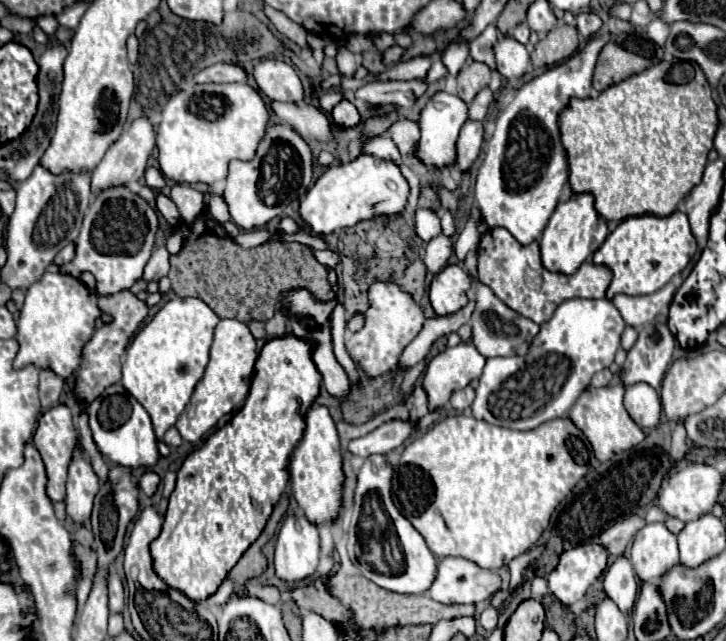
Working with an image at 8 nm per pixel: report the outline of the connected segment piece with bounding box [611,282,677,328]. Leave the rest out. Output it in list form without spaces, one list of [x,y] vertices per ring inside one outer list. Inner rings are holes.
[[[673,282],[665,284],[665,288],[649,294],[649,296],[627,296],[627,294],[617,294],[611,302],[615,308],[621,312],[623,320],[629,326],[643,326],[649,320],[655,320],[663,308],[667,308],[677,292],[677,286]]]

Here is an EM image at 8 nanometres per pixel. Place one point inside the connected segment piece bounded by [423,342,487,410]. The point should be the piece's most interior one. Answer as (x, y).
(452, 369)

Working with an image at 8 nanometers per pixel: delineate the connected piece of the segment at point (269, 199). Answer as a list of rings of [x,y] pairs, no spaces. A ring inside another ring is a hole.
[[[271,124],[267,126],[253,160],[233,160],[229,164],[229,176],[223,198],[229,204],[231,220],[239,228],[263,228],[271,218],[281,216],[287,206],[301,200],[307,194],[311,180],[313,154],[309,144],[299,136],[295,128],[289,128],[289,124]]]

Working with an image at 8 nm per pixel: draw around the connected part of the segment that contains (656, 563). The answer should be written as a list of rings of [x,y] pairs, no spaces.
[[[663,522],[645,524],[635,534],[631,548],[631,564],[643,582],[661,578],[677,562],[677,536]]]

